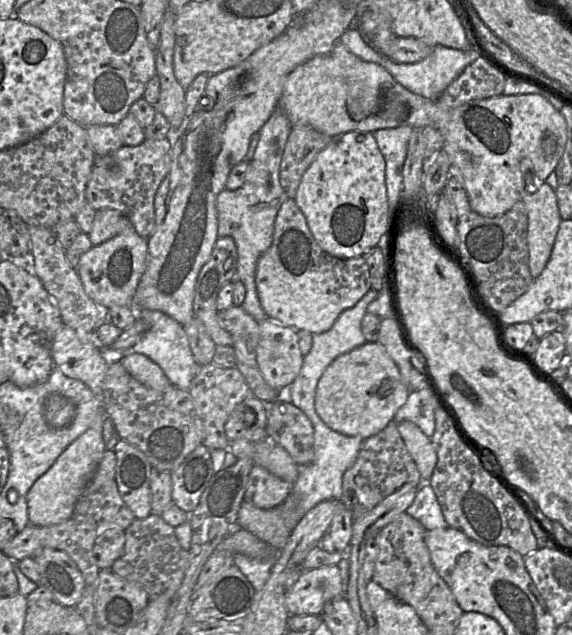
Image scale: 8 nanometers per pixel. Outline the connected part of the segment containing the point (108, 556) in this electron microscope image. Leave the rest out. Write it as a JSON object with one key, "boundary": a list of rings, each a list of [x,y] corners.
{"boundary":[[[108,528],[94,541],[93,554],[99,569],[111,569],[122,555],[125,545],[125,532],[121,528]]]}

